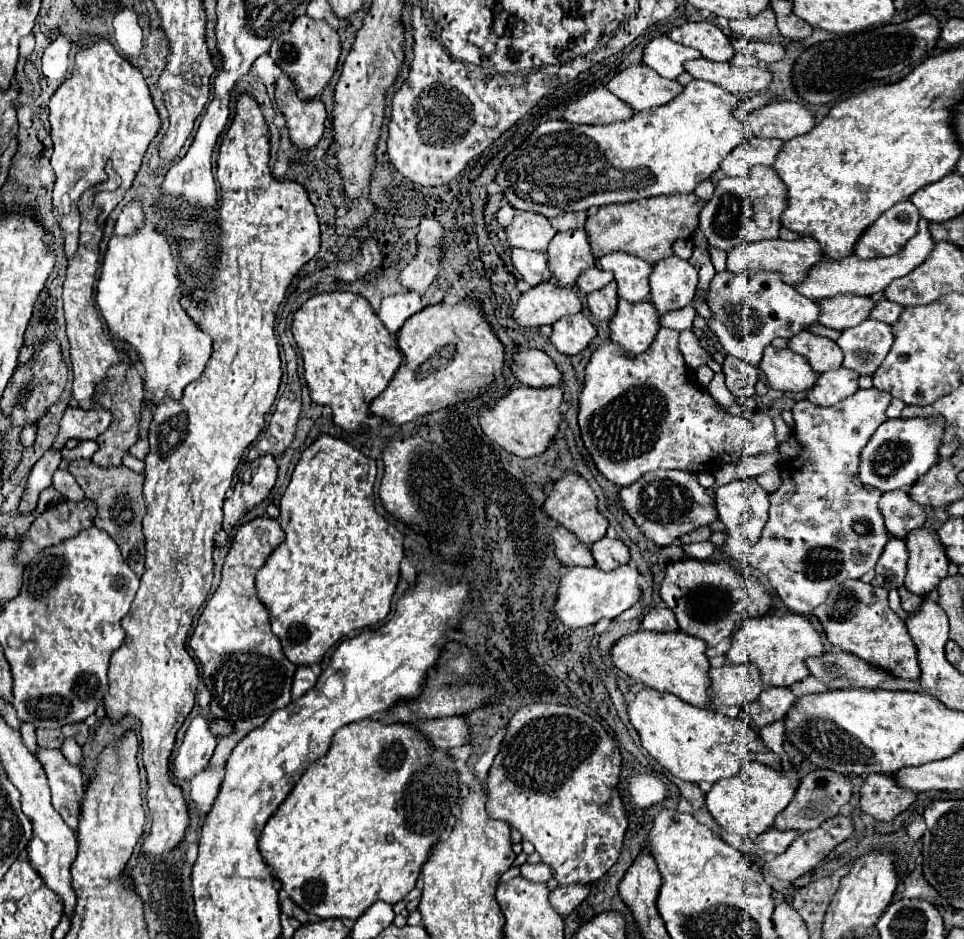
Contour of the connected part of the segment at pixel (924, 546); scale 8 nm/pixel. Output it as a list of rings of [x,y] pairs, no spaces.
[[[930,527],[910,531],[906,543],[910,559],[904,585],[916,595],[926,595],[928,591],[936,589],[942,577],[948,575],[948,555],[936,531]]]

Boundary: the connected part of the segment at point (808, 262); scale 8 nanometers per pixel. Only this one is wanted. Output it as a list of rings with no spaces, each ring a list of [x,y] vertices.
[[[802,237],[798,241],[782,241],[782,239],[774,239],[774,241],[762,241],[762,243],[742,243],[734,249],[728,251],[728,271],[734,275],[744,273],[760,273],[760,271],[772,271],[772,273],[780,273],[782,279],[786,279],[786,283],[790,285],[798,285],[806,279],[808,271],[820,263],[822,257],[822,247],[818,241],[814,241],[812,237]]]

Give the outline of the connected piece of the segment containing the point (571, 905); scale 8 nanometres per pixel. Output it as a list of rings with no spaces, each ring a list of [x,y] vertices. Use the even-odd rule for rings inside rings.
[[[570,883],[570,885],[558,885],[550,893],[550,903],[558,909],[562,917],[570,915],[590,893],[590,887],[584,883]]]

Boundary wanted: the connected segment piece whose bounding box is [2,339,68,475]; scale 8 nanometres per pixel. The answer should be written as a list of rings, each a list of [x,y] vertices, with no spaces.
[[[56,339],[44,341],[40,347],[36,347],[32,363],[24,365],[24,367],[20,365],[18,371],[14,371],[14,379],[8,383],[4,397],[2,397],[2,411],[6,411],[6,415],[10,415],[14,419],[14,431],[10,431],[10,435],[6,435],[6,443],[2,445],[4,471],[8,475],[16,469],[16,465],[20,461],[20,451],[18,451],[20,441],[18,441],[18,437],[20,437],[22,427],[26,423],[36,423],[36,419],[40,419],[50,409],[50,405],[54,405],[58,401],[60,393],[64,391],[66,379],[68,379],[68,367],[62,359],[62,353],[60,353]]]

